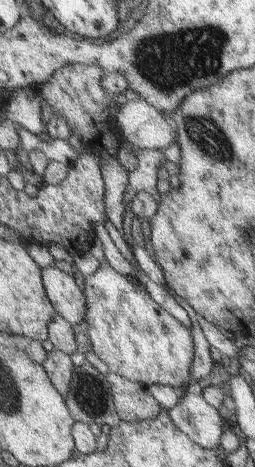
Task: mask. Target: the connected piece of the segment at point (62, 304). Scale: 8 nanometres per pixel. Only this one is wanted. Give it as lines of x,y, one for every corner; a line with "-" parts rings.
56,267
44,268
42,284
55,314
70,325
84,320
84,296
70,274

